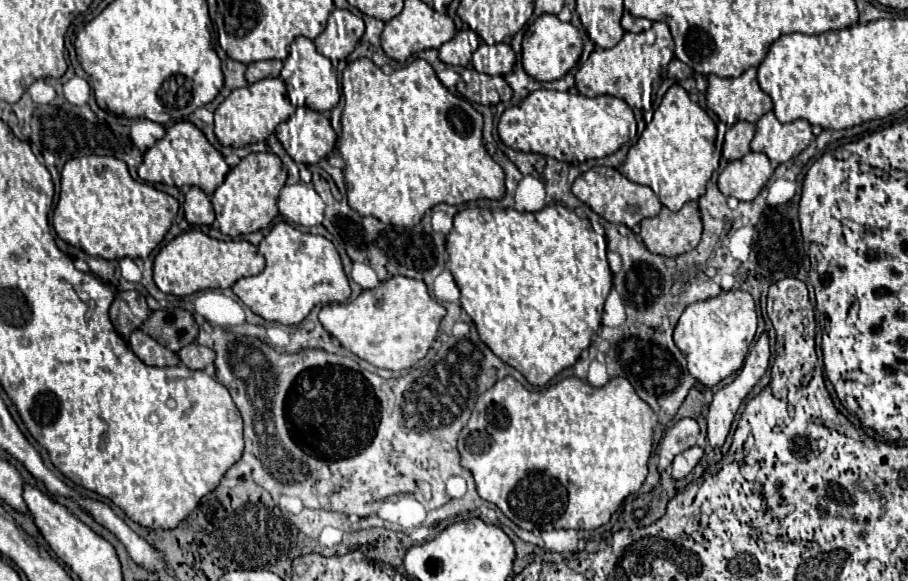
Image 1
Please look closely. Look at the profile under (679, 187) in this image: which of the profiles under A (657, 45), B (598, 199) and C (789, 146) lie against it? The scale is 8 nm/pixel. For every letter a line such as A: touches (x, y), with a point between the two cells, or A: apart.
A: touches (660, 101)
B: touches (643, 185)
C: apart

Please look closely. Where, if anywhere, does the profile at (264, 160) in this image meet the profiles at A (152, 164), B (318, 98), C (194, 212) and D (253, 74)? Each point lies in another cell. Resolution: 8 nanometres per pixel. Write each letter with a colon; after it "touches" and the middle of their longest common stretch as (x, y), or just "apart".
A: touches (221, 182)
B: apart
C: touches (213, 209)
D: apart

